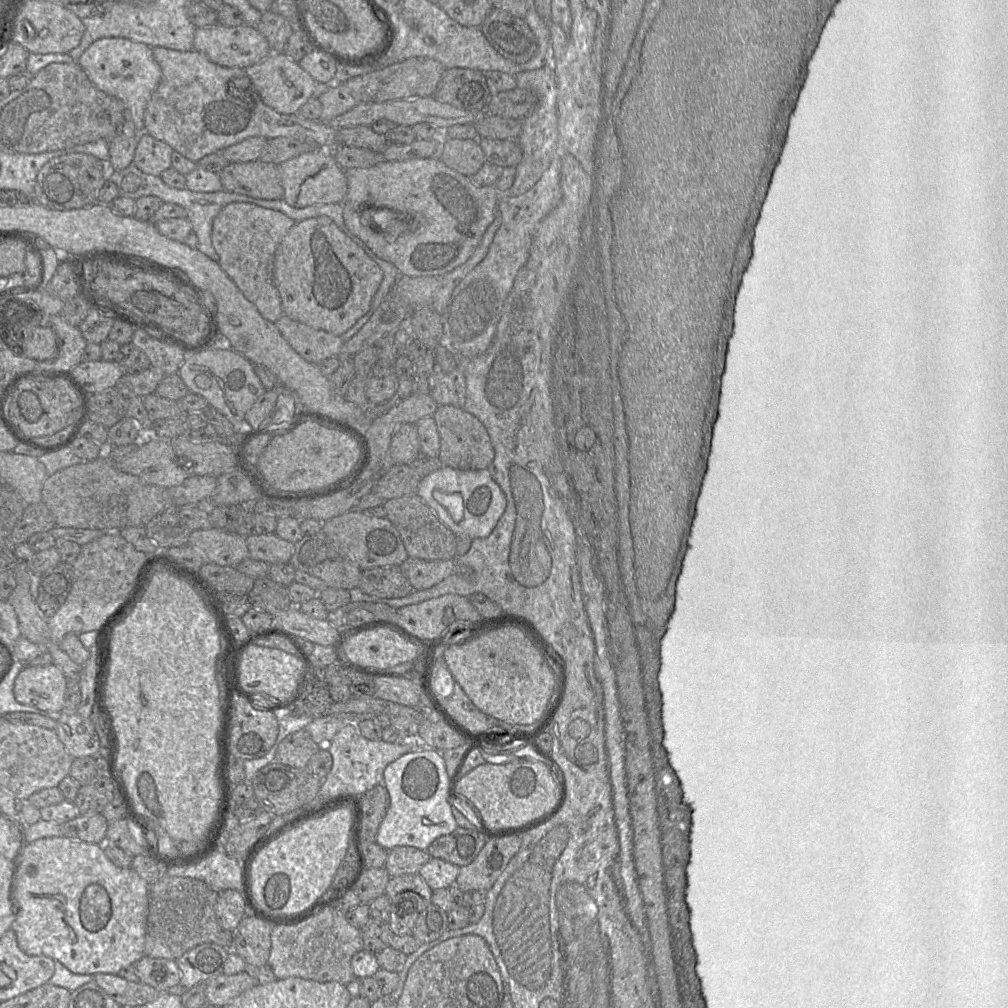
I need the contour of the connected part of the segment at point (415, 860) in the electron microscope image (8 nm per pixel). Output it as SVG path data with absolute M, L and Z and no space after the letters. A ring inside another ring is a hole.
M399 846L387 851L388 856L384 868L390 877L416 874L430 859L427 850L412 846Z

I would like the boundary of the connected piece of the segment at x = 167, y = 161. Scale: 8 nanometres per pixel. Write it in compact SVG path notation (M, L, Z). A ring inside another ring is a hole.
M144 133L136 147L132 163L145 174L160 176L164 170L172 167L173 151L169 144Z

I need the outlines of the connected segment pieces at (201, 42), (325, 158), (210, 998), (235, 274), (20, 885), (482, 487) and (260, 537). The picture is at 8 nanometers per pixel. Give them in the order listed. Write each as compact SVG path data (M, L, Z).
M215 24L195 29L193 49L222 67L247 68L266 59L272 52L267 39L254 26L228 27Z
M313 147L279 165L284 188L283 199L292 207L304 208L315 204L342 204L347 193L344 169L335 160L333 149Z
M248 972L224 973L205 982L206 1005L226 1006L233 998L255 986L256 979Z
M246 202L227 204L219 211L212 224L211 241L219 256L220 267L234 281L246 299L257 307L260 314L273 323L283 315L281 298L273 280L273 258L280 241L294 224L292 218L280 211Z
M65 836L44 837L28 843L19 856L19 865L15 871L15 897L17 899L17 916L11 929L17 937L18 947L29 956L46 956L62 963L69 971L81 975L113 974L128 965L135 964L144 956L146 924L148 916L148 883L131 867L120 868L105 855L103 844L92 844Z
M449 466L424 476L416 494L456 536L487 537L506 508L506 497L489 470L459 470Z
M251 533L246 538L249 558L271 564L289 563L294 543L280 538L275 533Z

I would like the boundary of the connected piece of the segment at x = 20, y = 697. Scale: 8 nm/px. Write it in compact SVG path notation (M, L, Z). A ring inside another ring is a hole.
M55 664L25 666L14 682L15 699L40 710L62 712L67 678Z

